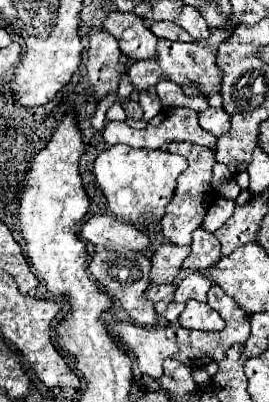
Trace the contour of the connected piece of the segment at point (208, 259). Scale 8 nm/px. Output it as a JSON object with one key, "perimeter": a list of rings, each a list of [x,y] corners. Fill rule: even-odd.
{"perimeter":[[[202,226],[192,234],[192,252],[182,264],[182,272],[190,274],[196,270],[212,268],[220,260],[220,242],[214,238],[214,234],[206,232]]]}

